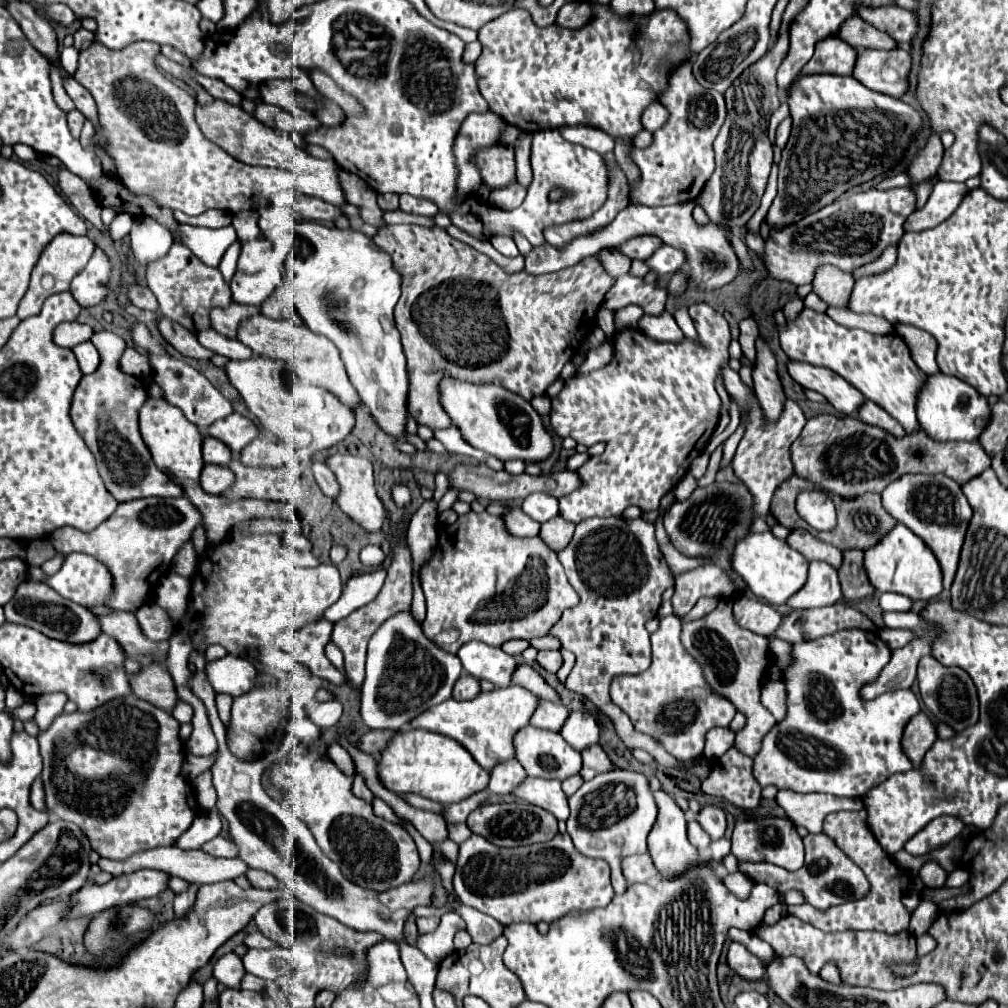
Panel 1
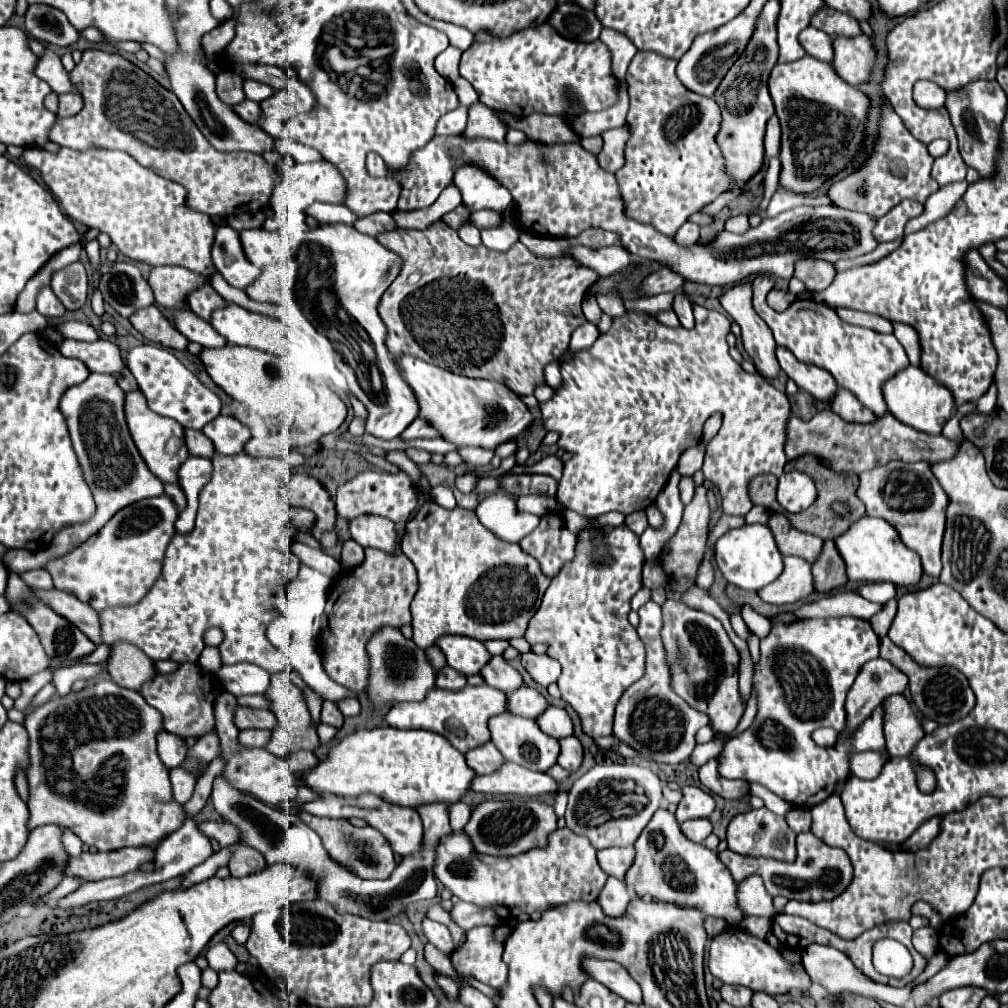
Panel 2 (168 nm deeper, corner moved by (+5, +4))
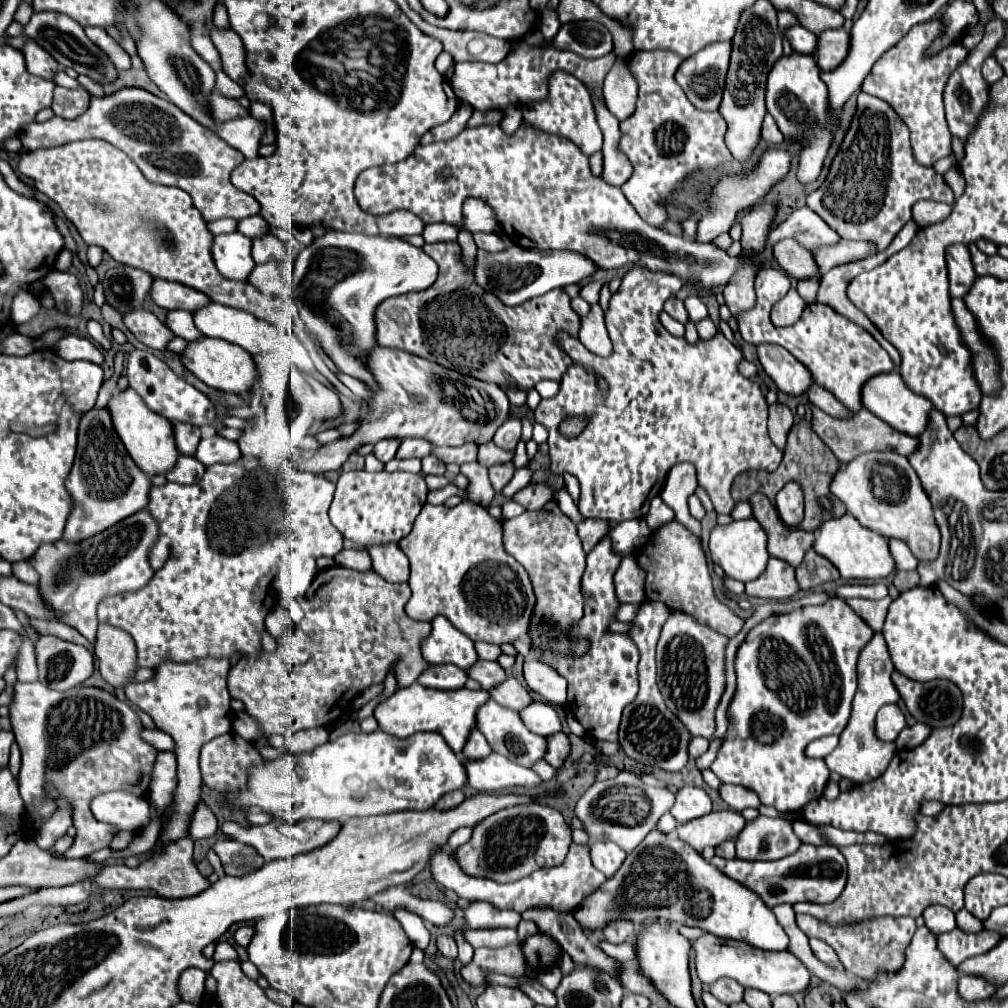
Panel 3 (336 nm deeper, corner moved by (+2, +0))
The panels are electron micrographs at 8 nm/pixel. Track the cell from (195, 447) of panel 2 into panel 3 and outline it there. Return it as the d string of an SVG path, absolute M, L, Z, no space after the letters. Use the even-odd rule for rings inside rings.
M173 421L173 437L175 437L177 451L181 455L195 455L195 447L201 441L201 431L199 431L199 427L195 427L191 423Z

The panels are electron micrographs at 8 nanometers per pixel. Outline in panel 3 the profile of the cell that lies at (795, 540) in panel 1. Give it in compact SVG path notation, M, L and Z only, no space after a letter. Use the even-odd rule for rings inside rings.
M755 493L749 497L749 505L753 509L753 517L761 523L763 531L767 533L767 551L771 557L783 559L791 567L797 567L815 535L811 531L803 531L797 527L787 527L781 519L777 509L763 493Z

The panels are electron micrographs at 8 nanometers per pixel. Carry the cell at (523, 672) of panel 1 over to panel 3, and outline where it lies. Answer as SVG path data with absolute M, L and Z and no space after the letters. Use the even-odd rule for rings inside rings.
M477 661L477 663L467 671L467 675L469 675L471 679L479 681L485 691L489 691L491 687L503 683L503 679L507 677L505 671L503 671L503 667L499 667L499 663L495 663L495 661Z

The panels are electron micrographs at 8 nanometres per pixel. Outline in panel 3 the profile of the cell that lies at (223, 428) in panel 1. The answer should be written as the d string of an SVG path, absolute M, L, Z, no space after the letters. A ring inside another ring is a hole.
M219 435L201 439L197 453L195 453L195 459L199 459L205 467L215 465L215 463L233 463L239 457L241 457L239 445L235 441L219 437Z

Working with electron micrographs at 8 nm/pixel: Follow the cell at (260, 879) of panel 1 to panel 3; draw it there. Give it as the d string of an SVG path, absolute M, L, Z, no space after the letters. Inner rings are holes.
M221 839L213 845L227 875L247 875L265 865L265 859L251 847L233 839Z

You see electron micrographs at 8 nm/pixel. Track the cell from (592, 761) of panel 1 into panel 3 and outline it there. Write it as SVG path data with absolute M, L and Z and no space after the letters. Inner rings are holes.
M553 733L547 739L547 751L545 751L545 761L551 767L561 767L561 763L569 757L569 739L565 733Z

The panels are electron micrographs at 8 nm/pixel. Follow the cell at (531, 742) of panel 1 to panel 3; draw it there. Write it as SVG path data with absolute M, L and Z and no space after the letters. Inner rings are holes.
M489 699L487 703L483 703L483 707L479 707L479 711L475 715L475 727L485 735L487 743L491 745L491 749L495 753L505 755L511 761L517 761L523 767L531 767L533 763L537 763L539 759L543 759L545 737L539 737L533 731L529 731L523 725L523 721L519 719L519 713L517 711L505 709L499 703L495 703L493 699Z

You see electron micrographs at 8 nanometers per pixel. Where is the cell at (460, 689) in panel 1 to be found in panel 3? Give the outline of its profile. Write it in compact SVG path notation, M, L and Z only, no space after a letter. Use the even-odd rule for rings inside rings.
M451 663L429 665L417 679L425 687L433 689L461 689L467 681L467 673Z

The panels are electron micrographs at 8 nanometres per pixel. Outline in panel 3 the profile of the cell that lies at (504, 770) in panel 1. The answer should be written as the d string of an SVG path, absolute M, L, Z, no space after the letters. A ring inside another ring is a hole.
M473 729L467 737L465 747L463 747L463 755L467 759L481 759L481 755L489 755L489 753L491 753L489 743L483 739L483 735L477 729Z

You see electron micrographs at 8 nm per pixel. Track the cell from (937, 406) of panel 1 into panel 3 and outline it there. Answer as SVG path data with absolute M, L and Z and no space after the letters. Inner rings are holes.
M891 371L891 373L881 373L875 375L871 379L865 381L863 389L861 389L861 401L863 407L867 411L871 411L875 417L879 417L881 421L885 421L889 427L893 427L895 431L901 431L905 435L917 437L921 431L925 431L927 427L927 415L931 411L931 401L913 393L905 381L901 379L899 371Z

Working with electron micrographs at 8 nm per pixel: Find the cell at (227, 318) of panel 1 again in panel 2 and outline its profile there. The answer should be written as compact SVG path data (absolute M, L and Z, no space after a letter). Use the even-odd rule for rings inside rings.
M212 287L196 289L192 295L188 295L188 303L190 303L190 309L192 309L198 317L202 317L202 319L206 319L206 321L210 321L212 313L214 313L216 309L228 307L228 301L226 301L224 297L220 297Z

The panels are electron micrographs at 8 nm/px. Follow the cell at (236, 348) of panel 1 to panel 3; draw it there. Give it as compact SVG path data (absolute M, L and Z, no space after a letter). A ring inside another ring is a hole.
M183 309L169 311L167 319L165 319L165 325L173 331L173 335L183 337L185 341L197 341L199 337L203 337L193 323L193 315L189 311L183 311Z

